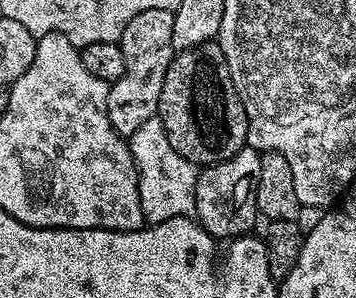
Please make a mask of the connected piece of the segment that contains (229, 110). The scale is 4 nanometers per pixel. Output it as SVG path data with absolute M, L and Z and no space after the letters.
M216 41L175 54L164 77L157 118L162 120L172 149L195 165L228 161L228 157L246 146L246 110L232 85L228 61Z

